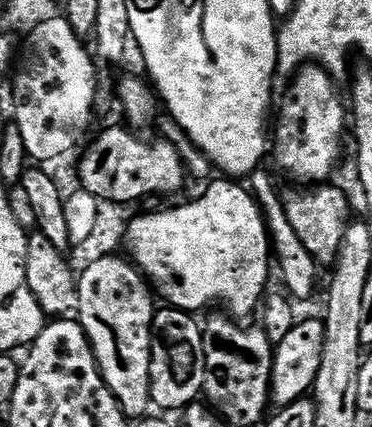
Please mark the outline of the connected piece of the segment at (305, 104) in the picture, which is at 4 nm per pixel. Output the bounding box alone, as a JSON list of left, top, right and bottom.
[271,64,347,184]

